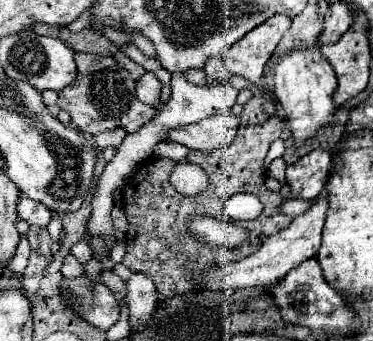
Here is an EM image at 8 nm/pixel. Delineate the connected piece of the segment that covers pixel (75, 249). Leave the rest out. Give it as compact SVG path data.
M85 239L79 241L79 243L75 243L75 245L71 247L71 253L79 259L81 265L87 265L87 261L93 257L93 251L91 251L91 247L85 243Z

